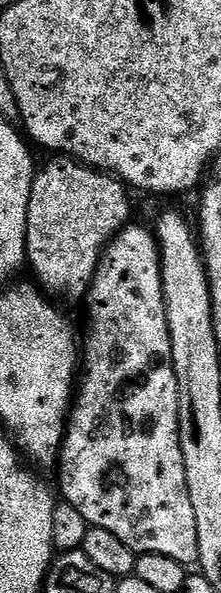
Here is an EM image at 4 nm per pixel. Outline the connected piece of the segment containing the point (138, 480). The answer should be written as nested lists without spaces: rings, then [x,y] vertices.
[[[131,224],[125,226],[117,236],[113,238],[106,249],[102,251],[102,259],[98,262],[98,267],[94,273],[94,278],[90,281],[90,289],[86,292],[84,307],[86,306],[86,342],[80,346],[80,381],[76,386],[76,393],[72,399],[69,415],[66,419],[66,432],[62,435],[62,449],[58,451],[58,461],[56,471],[58,470],[58,486],[62,489],[65,505],[76,508],[80,516],[84,516],[87,527],[104,528],[104,532],[112,532],[112,536],[124,540],[128,548],[132,548],[135,554],[155,554],[156,556],[169,556],[170,559],[176,560],[182,566],[190,568],[198,560],[198,537],[196,536],[196,515],[192,513],[192,500],[188,500],[188,480],[184,480],[184,452],[180,452],[180,428],[178,427],[178,389],[176,388],[176,376],[174,375],[174,365],[172,364],[172,344],[170,343],[170,333],[168,332],[168,320],[166,319],[166,305],[164,304],[164,288],[162,287],[162,269],[160,268],[160,252],[158,251],[158,240],[153,233],[150,234],[142,226]]]

